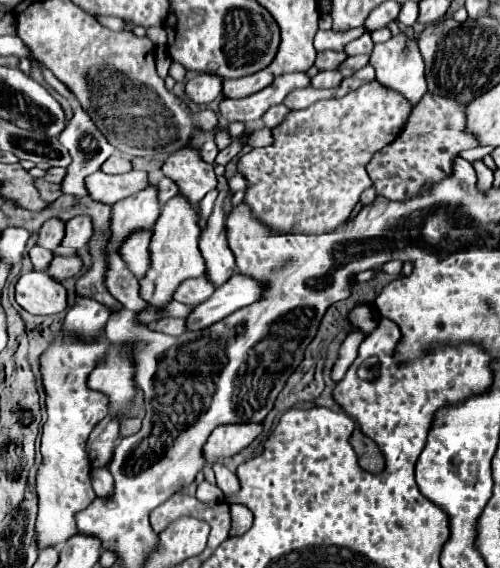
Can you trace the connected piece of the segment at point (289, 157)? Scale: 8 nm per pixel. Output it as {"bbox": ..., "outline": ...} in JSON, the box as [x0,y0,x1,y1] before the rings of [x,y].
{"bbox":[236,79,412,233],"outline":[[[376,79],[370,81],[370,83],[364,83],[362,87],[358,87],[356,91],[352,91],[352,93],[340,97],[340,99],[316,101],[316,103],[312,103],[312,105],[306,107],[306,109],[290,111],[290,113],[286,115],[286,119],[284,119],[278,127],[272,129],[274,143],[272,143],[270,147],[252,149],[252,151],[248,151],[248,153],[244,153],[244,155],[238,157],[236,169],[238,169],[238,173],[240,173],[240,175],[246,179],[246,183],[248,183],[244,203],[250,207],[250,211],[254,213],[254,217],[258,217],[258,221],[262,221],[262,223],[264,223],[270,231],[274,231],[274,233],[330,233],[330,231],[334,231],[336,227],[340,227],[342,223],[346,223],[346,221],[350,219],[352,209],[356,207],[356,203],[360,203],[362,191],[366,191],[368,187],[372,187],[372,181],[370,181],[370,177],[368,177],[368,173],[366,173],[368,161],[372,159],[372,155],[374,155],[376,151],[380,151],[382,147],[386,147],[388,143],[392,143],[392,141],[400,135],[400,131],[402,131],[406,119],[410,117],[410,111],[412,111],[412,107],[410,107],[410,103],[406,103],[406,99],[402,99],[402,95],[398,95],[396,91],[390,91],[388,87],[382,87],[382,83],[378,83]]]}

